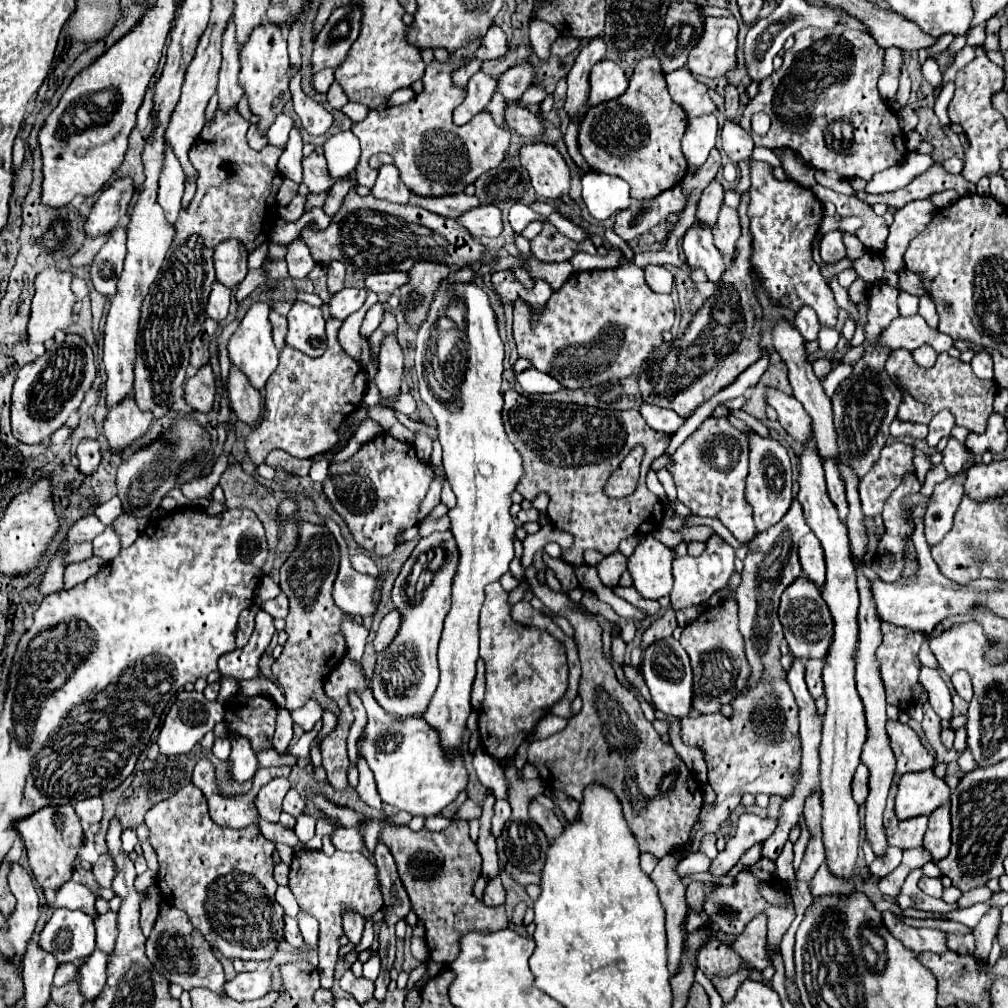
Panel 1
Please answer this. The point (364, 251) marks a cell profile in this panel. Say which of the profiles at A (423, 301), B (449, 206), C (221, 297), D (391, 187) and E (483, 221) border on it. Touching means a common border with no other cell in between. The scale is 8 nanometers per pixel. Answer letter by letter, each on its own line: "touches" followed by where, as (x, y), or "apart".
A: touches (432, 262)
B: touches (434, 212)
C: apart
D: touches (389, 201)
E: touches (467, 230)

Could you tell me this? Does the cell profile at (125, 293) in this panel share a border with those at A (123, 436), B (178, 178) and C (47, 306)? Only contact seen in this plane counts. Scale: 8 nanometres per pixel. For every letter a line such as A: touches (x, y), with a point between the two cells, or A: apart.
A: touches (120, 400)
B: touches (157, 187)
C: apart

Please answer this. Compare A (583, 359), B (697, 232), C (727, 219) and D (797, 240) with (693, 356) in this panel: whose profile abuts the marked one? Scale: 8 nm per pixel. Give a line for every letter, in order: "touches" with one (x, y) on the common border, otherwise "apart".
A: touches (649, 357)
B: touches (723, 273)
C: touches (739, 234)
D: touches (750, 233)

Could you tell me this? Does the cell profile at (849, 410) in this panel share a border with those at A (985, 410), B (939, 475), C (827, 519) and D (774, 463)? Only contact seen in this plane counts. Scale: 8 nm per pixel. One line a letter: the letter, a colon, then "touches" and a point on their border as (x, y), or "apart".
A: touches (894, 385)
B: apart
C: touches (828, 493)
D: apart

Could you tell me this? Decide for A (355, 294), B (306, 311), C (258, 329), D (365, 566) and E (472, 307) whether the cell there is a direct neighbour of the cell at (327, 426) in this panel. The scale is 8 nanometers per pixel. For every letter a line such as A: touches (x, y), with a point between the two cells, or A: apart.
A: touches (337, 318)
B: touches (305, 353)
C: touches (274, 370)
D: apart
E: apart

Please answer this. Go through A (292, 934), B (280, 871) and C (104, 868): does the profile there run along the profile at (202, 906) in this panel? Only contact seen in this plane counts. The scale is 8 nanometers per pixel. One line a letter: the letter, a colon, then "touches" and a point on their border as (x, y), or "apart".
A: touches (284, 928)
B: touches (273, 875)
C: apart

